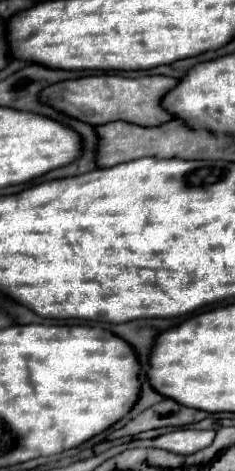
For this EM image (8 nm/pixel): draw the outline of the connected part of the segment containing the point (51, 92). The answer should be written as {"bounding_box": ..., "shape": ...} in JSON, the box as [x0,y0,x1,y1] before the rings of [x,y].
{"bounding_box":[42,75,178,127],"shape":[[[88,75],[80,79],[68,79],[54,83],[42,91],[42,101],[76,117],[90,125],[102,125],[110,121],[128,121],[144,127],[156,127],[168,123],[174,115],[162,109],[162,97],[168,89],[174,89],[178,79],[166,75],[144,77],[120,77],[120,75]]]}

